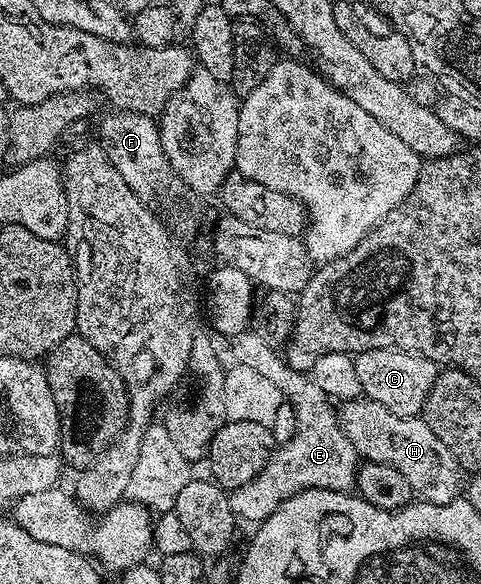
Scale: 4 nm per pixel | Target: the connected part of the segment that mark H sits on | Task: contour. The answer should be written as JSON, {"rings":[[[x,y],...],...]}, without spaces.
{"rings":[[[366,397],[344,402],[342,407],[338,417],[343,425],[343,432],[347,434],[349,441],[353,441],[366,462],[393,465],[393,469],[398,469],[404,475],[412,492],[424,503],[445,505],[460,498],[465,487],[464,472],[453,453],[449,453],[449,449],[445,449],[445,445],[437,441],[437,433],[429,429],[423,418],[397,417],[397,413],[389,413],[385,405],[374,403]]]}

